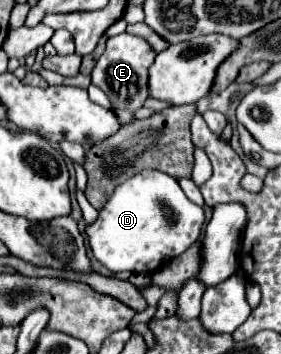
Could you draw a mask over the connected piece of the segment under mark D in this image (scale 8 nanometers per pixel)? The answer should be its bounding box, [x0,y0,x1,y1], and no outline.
[87,171,203,273]

